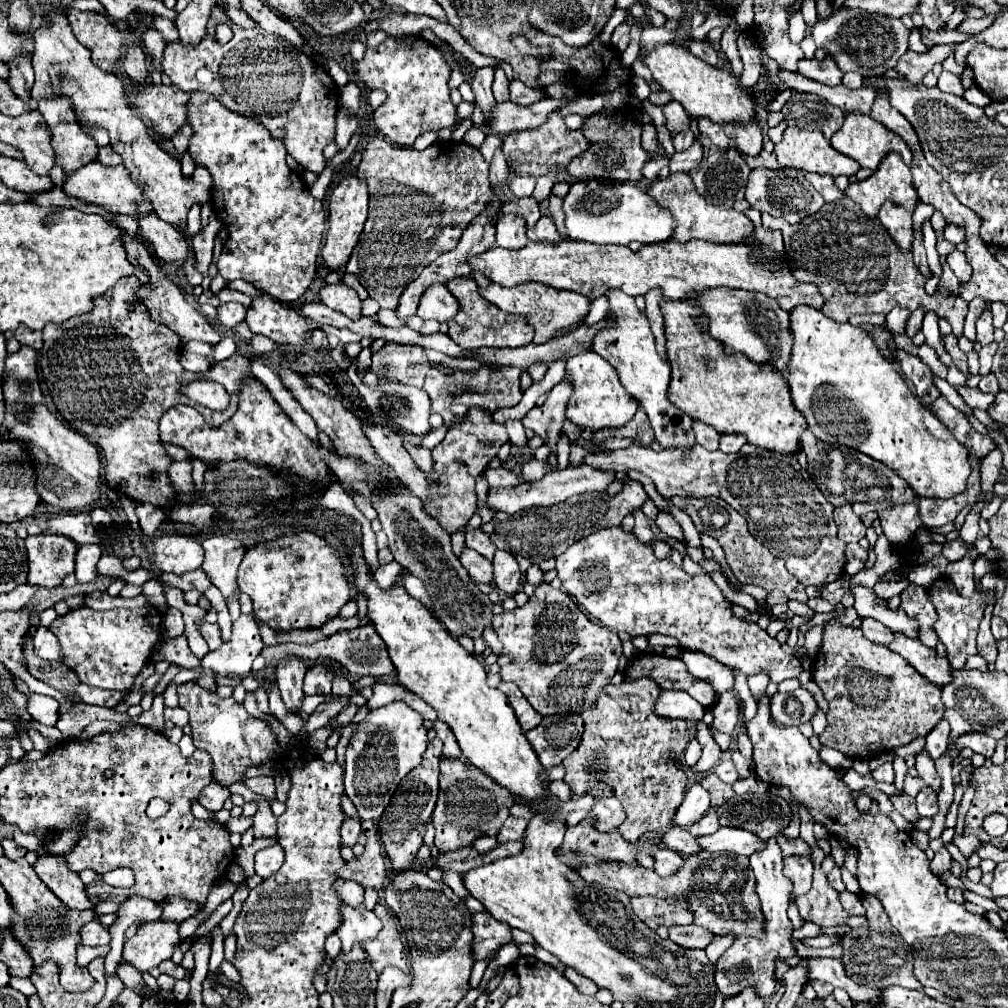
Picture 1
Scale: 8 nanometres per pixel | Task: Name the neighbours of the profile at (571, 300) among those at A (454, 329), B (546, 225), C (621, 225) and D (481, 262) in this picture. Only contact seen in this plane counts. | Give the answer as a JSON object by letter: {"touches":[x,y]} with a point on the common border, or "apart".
{"A":{"touches":[509,312]},"B":"apart","C":"apart","D":{"touches":[543,284]}}

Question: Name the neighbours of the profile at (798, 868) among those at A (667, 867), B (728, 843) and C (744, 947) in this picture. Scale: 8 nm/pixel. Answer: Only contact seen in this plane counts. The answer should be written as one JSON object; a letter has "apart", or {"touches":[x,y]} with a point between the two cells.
{"A":"apart","B":"apart","C":{"touches":[787,877]}}

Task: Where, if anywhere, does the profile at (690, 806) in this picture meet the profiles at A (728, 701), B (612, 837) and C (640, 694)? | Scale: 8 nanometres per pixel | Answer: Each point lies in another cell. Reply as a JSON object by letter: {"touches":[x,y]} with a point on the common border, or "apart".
{"A":"apart","B":"apart","C":{"touches":[681,802]}}

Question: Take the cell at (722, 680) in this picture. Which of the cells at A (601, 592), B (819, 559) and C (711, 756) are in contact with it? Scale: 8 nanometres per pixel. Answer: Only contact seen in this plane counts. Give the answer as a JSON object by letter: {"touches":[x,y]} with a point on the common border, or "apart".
{"A":{"touches":[709,656]},"B":"apart","C":"apart"}

